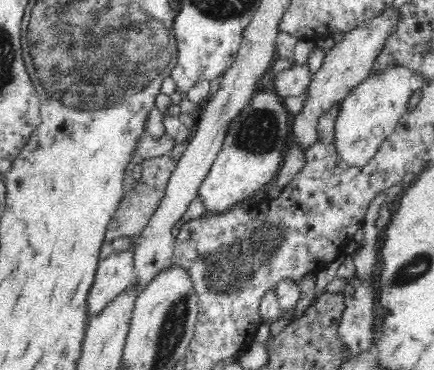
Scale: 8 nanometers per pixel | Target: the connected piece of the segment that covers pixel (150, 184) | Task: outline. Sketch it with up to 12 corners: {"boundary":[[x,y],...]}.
{"boundary":[[187,148],[143,160],[141,178],[125,189],[105,242],[136,237],[159,206]]}

